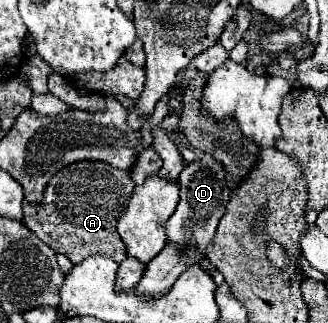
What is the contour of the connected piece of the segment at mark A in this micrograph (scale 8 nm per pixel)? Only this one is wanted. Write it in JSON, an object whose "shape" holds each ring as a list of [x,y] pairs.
{"shape":[[[76,161],[62,167],[50,179],[40,203],[22,203],[24,225],[56,253],[64,253],[74,265],[90,255],[104,255],[122,263],[126,259],[126,249],[116,231],[116,223],[124,213],[132,191],[134,183],[128,171],[114,169],[102,161]]]}

